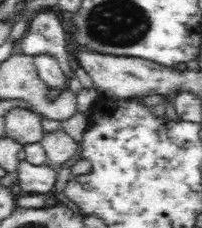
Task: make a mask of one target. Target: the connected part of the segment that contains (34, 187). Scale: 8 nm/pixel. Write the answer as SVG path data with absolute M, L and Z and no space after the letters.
M26 159L18 163L16 173L16 181L26 194L51 191L57 177L57 169L49 165L31 165Z

